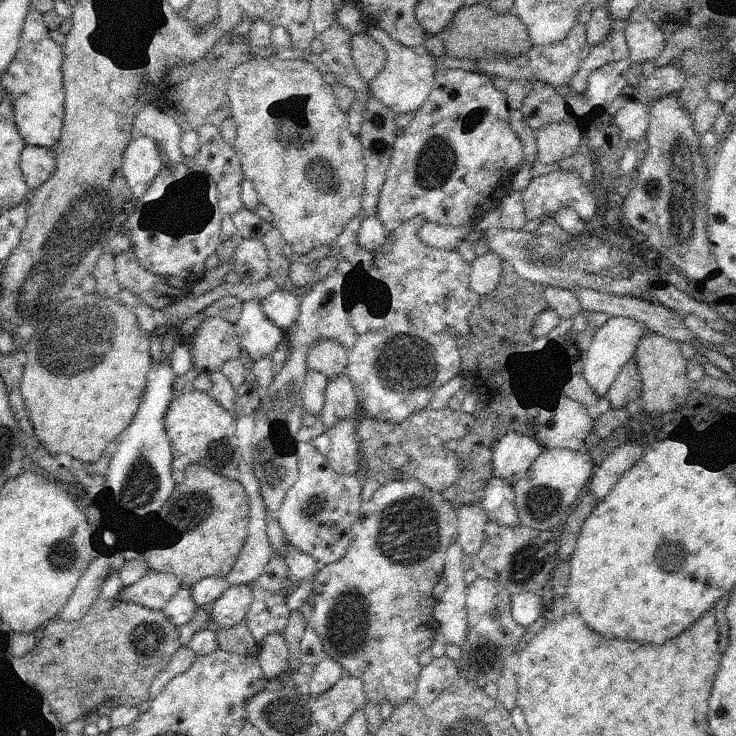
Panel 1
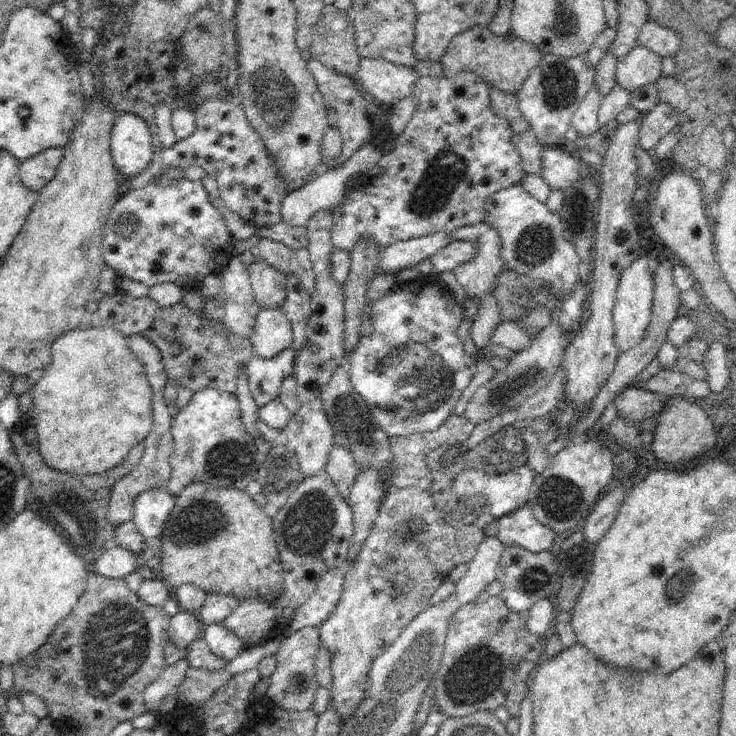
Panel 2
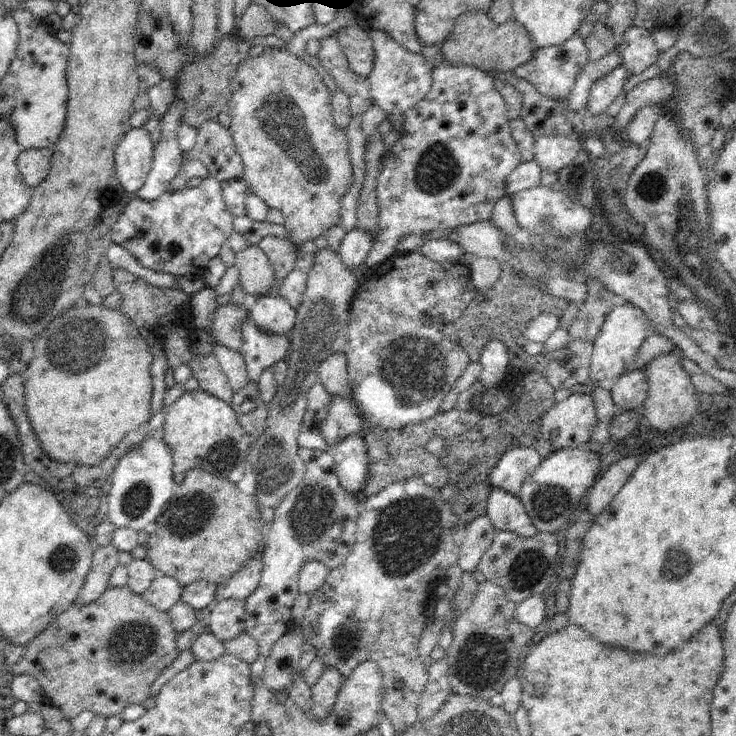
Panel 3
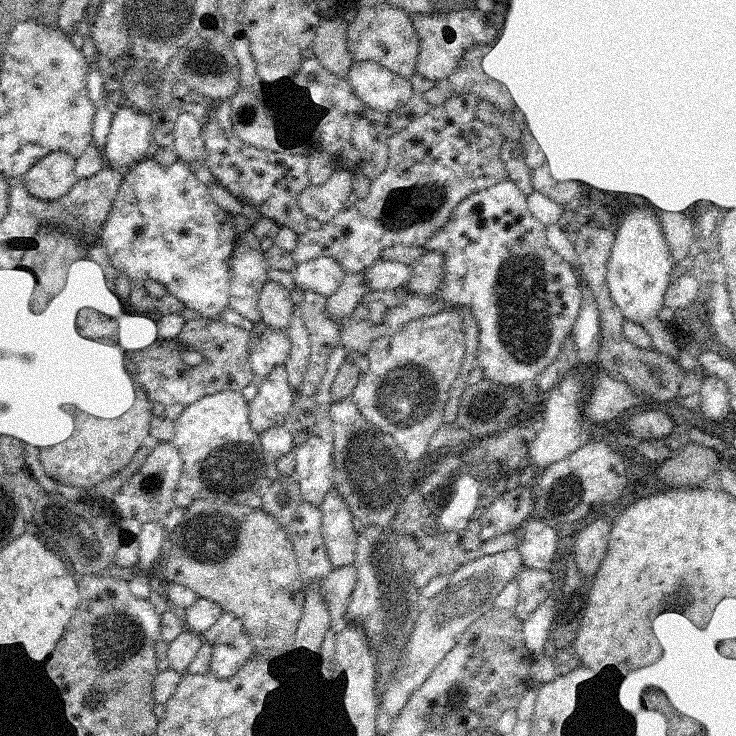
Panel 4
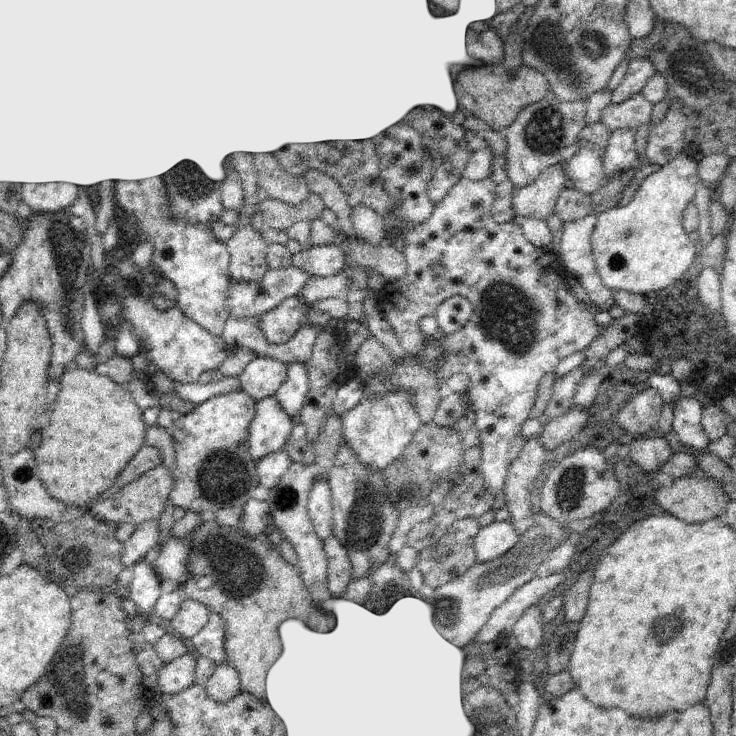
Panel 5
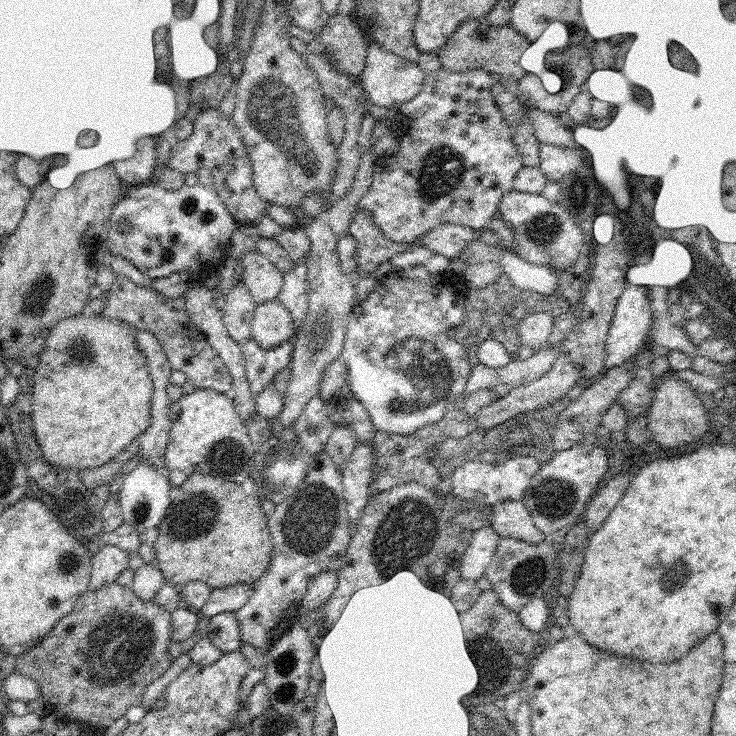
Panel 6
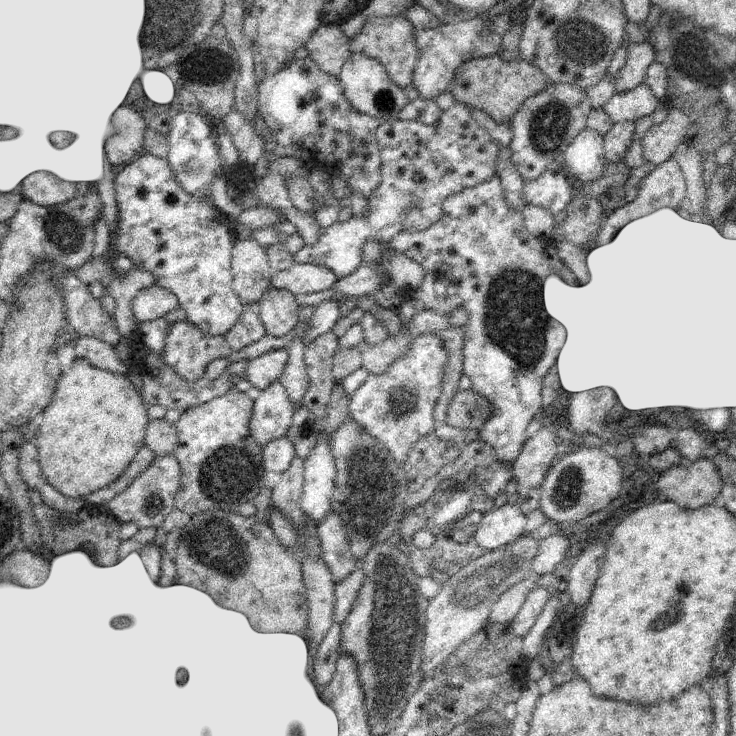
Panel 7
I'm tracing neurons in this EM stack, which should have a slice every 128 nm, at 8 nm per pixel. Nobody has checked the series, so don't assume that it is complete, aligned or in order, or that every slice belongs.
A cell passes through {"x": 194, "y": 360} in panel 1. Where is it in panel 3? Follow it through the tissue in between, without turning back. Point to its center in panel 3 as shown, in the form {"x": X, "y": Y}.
{"x": 227, "y": 330}

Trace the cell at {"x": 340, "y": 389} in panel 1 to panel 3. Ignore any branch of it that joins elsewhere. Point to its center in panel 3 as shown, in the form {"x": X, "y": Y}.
{"x": 343, "y": 422}

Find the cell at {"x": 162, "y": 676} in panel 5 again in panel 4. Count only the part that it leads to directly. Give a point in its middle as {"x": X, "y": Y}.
{"x": 181, "y": 654}

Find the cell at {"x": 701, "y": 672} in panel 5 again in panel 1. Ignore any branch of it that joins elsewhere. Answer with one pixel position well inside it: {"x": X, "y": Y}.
{"x": 685, "y": 524}

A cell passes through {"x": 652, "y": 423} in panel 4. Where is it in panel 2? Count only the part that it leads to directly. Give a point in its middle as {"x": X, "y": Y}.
{"x": 634, "y": 404}

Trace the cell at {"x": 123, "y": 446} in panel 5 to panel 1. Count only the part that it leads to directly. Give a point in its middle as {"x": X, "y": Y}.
{"x": 89, "y": 364}

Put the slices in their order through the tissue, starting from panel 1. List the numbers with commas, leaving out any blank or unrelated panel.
1, 3, 6, 2, 4, 7, 5

